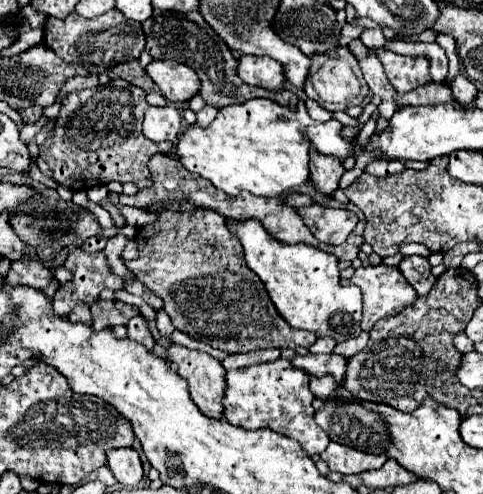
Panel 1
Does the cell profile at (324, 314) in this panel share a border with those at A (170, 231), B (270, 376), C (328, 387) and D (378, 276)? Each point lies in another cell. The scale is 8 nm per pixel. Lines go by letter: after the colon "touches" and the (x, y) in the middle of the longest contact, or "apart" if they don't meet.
A: touches (257, 275)
B: apart
C: apart
D: touches (361, 302)

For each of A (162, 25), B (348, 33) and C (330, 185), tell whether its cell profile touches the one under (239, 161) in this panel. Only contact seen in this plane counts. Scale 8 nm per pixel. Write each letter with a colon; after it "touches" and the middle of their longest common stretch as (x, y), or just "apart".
A: touches (263, 98)
B: apart
C: touches (320, 153)

